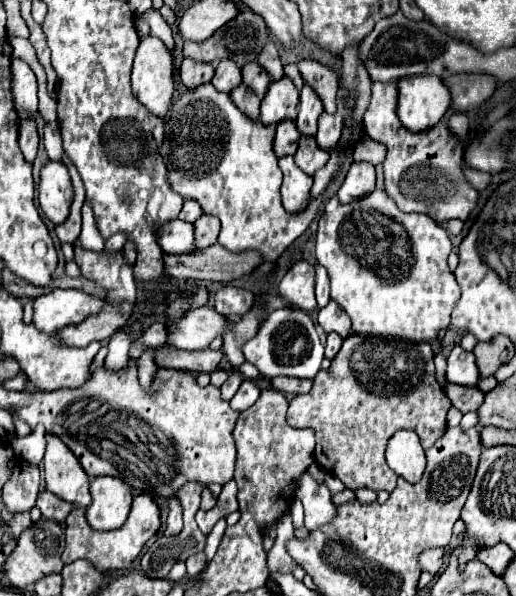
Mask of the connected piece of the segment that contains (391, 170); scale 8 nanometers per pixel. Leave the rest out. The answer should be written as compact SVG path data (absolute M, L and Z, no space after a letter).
M374 82L372 100L364 114L366 136L382 142L388 148L384 158L384 190L404 212L428 214L438 224L450 218L466 220L476 206L478 192L464 180L460 170L464 158L462 142L444 122L438 122L424 132L412 132L404 128L396 116L396 96L398 88L394 82Z

